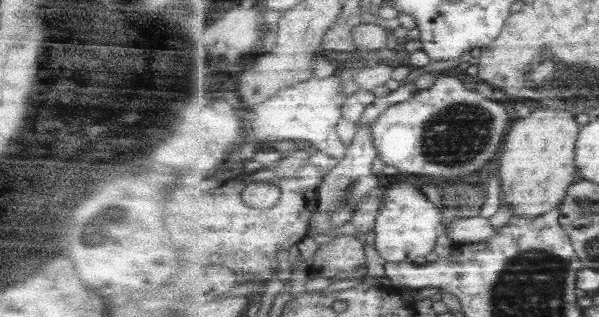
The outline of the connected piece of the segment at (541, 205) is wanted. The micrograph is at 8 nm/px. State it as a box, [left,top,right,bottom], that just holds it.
[500,107,582,218]

